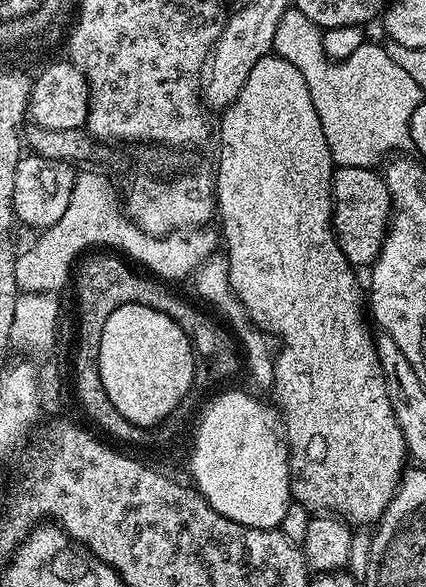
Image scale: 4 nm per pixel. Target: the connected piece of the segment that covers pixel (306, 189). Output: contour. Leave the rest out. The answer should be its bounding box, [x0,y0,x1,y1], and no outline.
[214,53,408,525]

